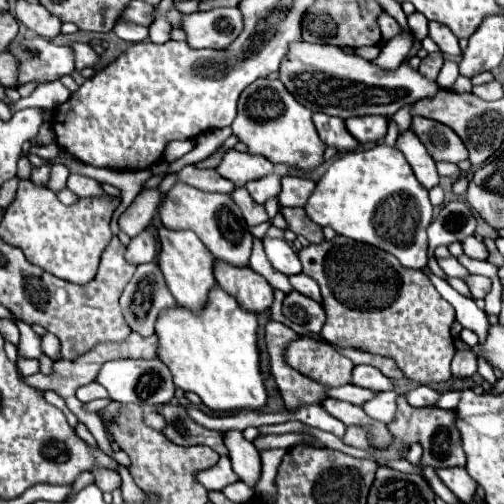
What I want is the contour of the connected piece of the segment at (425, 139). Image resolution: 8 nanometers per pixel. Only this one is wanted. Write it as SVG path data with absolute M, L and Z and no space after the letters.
M413 117L411 129L435 161L459 163L467 159L467 149L463 141L447 125L435 123L433 119L425 119L425 117Z

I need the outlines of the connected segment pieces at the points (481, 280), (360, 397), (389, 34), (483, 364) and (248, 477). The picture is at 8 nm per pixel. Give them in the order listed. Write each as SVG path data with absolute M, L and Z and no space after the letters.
M469 275L465 279L465 283L471 289L471 293L473 293L475 299L483 299L489 293L489 289L491 289L491 279L483 277L483 275Z
M343 385L343 387L335 387L335 389L327 389L329 393L325 397L333 397L333 399L341 399L353 405L365 405L375 393L371 393L369 389L357 387L357 385Z
M381 13L379 19L377 19L377 23L379 23L381 33L383 33L385 39L393 39L393 35L397 35L397 31L401 31L399 25L397 25L397 21L391 15L387 15L387 13Z
M477 357L478 361L478 373L486 380L491 386L494 386L497 382L497 378L493 372L492 367L482 357Z
M235 429L223 433L223 441L229 449L233 471L241 477L243 483L247 483L249 487L255 487L255 483L261 477L259 475L261 459L259 459L259 451L255 449L255 445L251 441L247 441L241 431L235 431Z

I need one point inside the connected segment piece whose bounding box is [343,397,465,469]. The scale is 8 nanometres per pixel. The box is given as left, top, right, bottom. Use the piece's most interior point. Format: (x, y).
(434, 428)

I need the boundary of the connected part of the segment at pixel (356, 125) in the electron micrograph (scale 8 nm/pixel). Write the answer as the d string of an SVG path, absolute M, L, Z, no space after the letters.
M379 115L349 117L349 119L345 119L345 127L361 143L377 143L387 133L387 121Z

